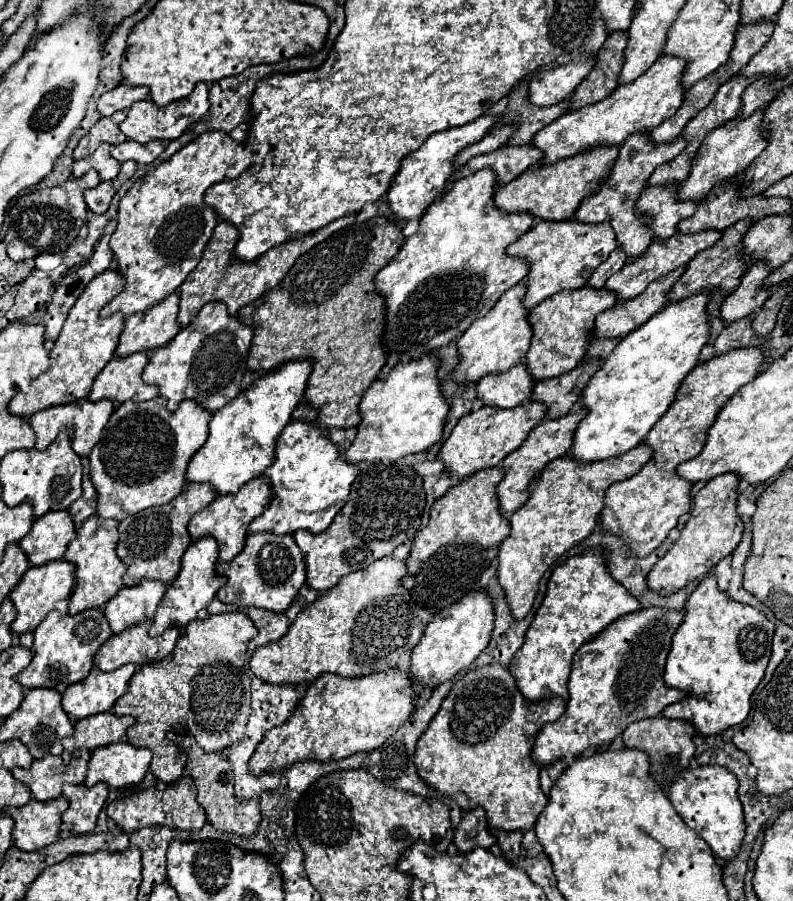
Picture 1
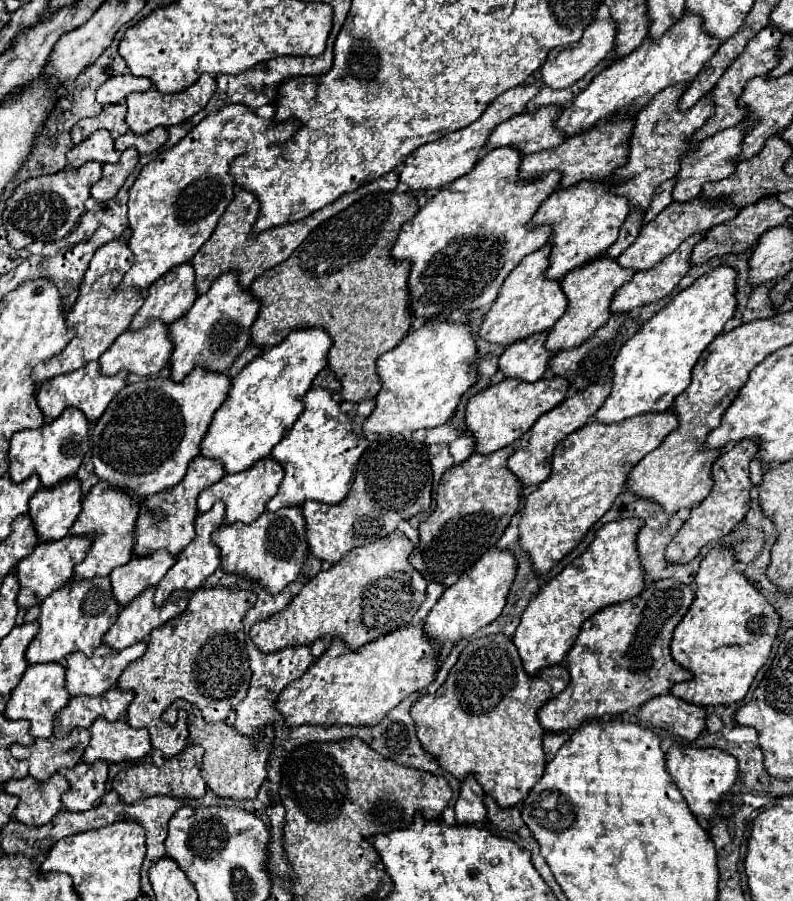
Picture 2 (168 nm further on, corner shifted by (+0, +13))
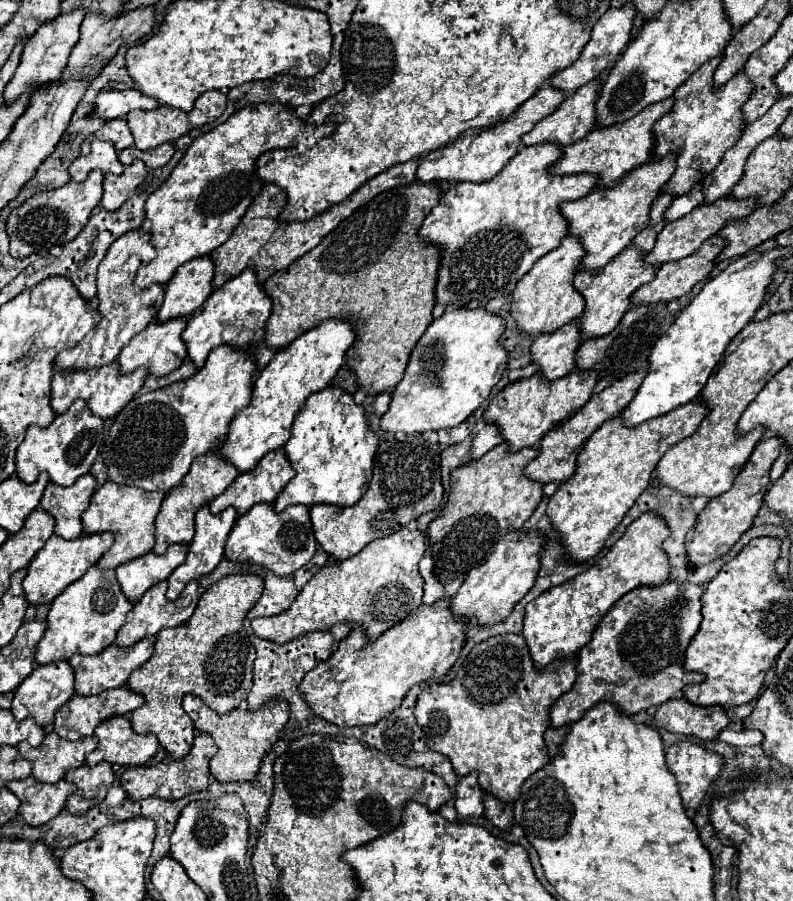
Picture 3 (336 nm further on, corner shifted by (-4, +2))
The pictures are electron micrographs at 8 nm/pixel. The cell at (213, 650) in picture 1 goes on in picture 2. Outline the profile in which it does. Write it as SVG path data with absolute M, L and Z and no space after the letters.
M200 588L192 594L188 608L174 618L172 622L166 622L162 628L152 630L148 640L148 650L142 658L128 664L128 668L122 672L118 680L120 690L132 690L134 700L128 706L128 724L132 728L146 728L150 732L152 746L162 750L164 758L172 758L180 754L188 744L187 713L179 710L177 722L170 726L162 722L162 712L176 702L178 698L188 700L190 704L196 704L202 712L202 718L206 722L224 722L228 714L238 706L240 700L244 700L250 684L250 668L248 668L248 654L246 654L246 634L242 630L242 620L246 612L256 604L256 594L250 594L246 590L228 590L228 588Z

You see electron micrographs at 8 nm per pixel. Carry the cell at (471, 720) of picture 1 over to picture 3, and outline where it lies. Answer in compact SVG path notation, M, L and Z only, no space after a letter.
M496 635L472 647L456 677L450 683L438 683L426 687L418 695L414 709L416 721L426 735L430 749L446 755L452 761L452 767L458 777L464 777L470 771L478 773L478 783L484 791L496 795L502 801L516 801L520 795L522 783L548 765L548 747L544 743L544 731L550 727L550 707L554 701L564 695L576 681L576 657L556 659L548 667L536 671L530 657L528 645L522 635Z

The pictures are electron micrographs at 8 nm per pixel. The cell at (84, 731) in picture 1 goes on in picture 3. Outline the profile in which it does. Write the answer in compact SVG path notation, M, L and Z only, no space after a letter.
M128 685L118 687L118 689L110 689L104 691L100 695L92 695L92 697L84 697L84 695L72 695L70 701L60 707L56 711L56 719L54 719L54 731L60 735L62 739L68 741L78 741L80 737L90 737L94 735L94 730L98 723L114 717L114 715L126 715L130 711L134 711L136 707L144 705L144 697L136 691L132 691Z

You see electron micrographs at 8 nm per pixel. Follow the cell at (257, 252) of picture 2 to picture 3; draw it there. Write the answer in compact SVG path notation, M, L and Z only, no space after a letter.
M408 161L408 163L400 163L394 165L392 169L376 175L372 181L364 183L360 189L356 189L356 193L352 193L352 197L348 197L348 201L342 201L340 205L332 205L332 209L326 209L324 213L320 213L314 219L302 221L302 223L290 223L278 221L278 213L281 213L286 204L287 195L284 189L280 189L276 183L266 183L264 191L252 201L252 205L248 207L244 219L240 221L240 225L234 229L232 237L220 245L220 249L214 249L210 253L214 265L216 265L216 275L214 275L214 289L222 287L228 279L240 275L246 267L254 267L258 273L258 281L264 283L270 275L274 275L276 271L288 267L290 263L294 263L298 257L302 257L304 253L308 253L310 249L314 249L332 229L338 227L338 223L342 219L346 219L348 215L352 215L360 205L368 203L372 197L376 197L378 193L398 187L398 185L408 185L412 181L416 181L416 165L420 161Z

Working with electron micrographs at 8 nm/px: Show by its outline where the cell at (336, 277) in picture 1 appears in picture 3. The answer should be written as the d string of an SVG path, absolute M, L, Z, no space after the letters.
M420 181L388 189L346 217L312 251L288 265L284 271L276 271L264 283L264 289L272 299L272 315L266 323L266 345L272 349L282 349L324 319L346 319L356 329L356 343L352 345L352 351L348 351L346 363L356 373L358 385L364 387L368 395L392 391L406 371L418 337L434 319L432 309L436 303L434 289L440 249L434 245L424 245L424 241L420 241L418 229L424 217L438 203L438 195L438 185L420 185Z

